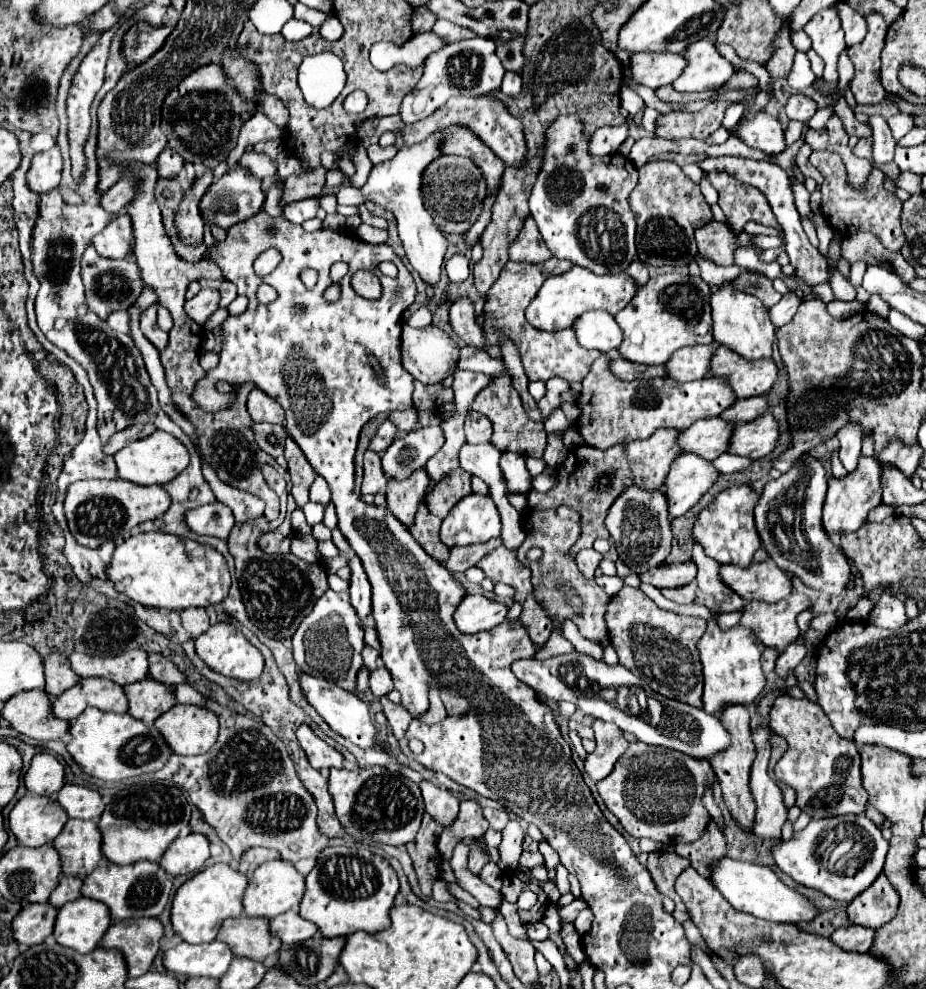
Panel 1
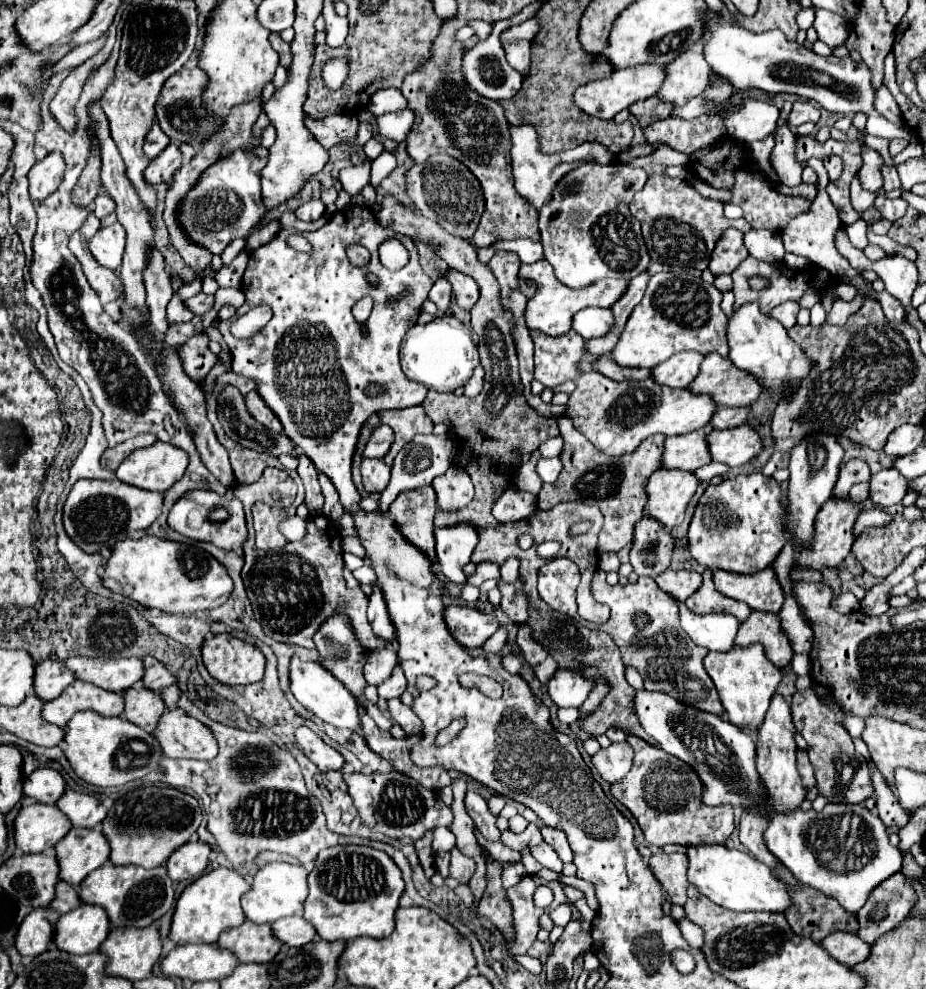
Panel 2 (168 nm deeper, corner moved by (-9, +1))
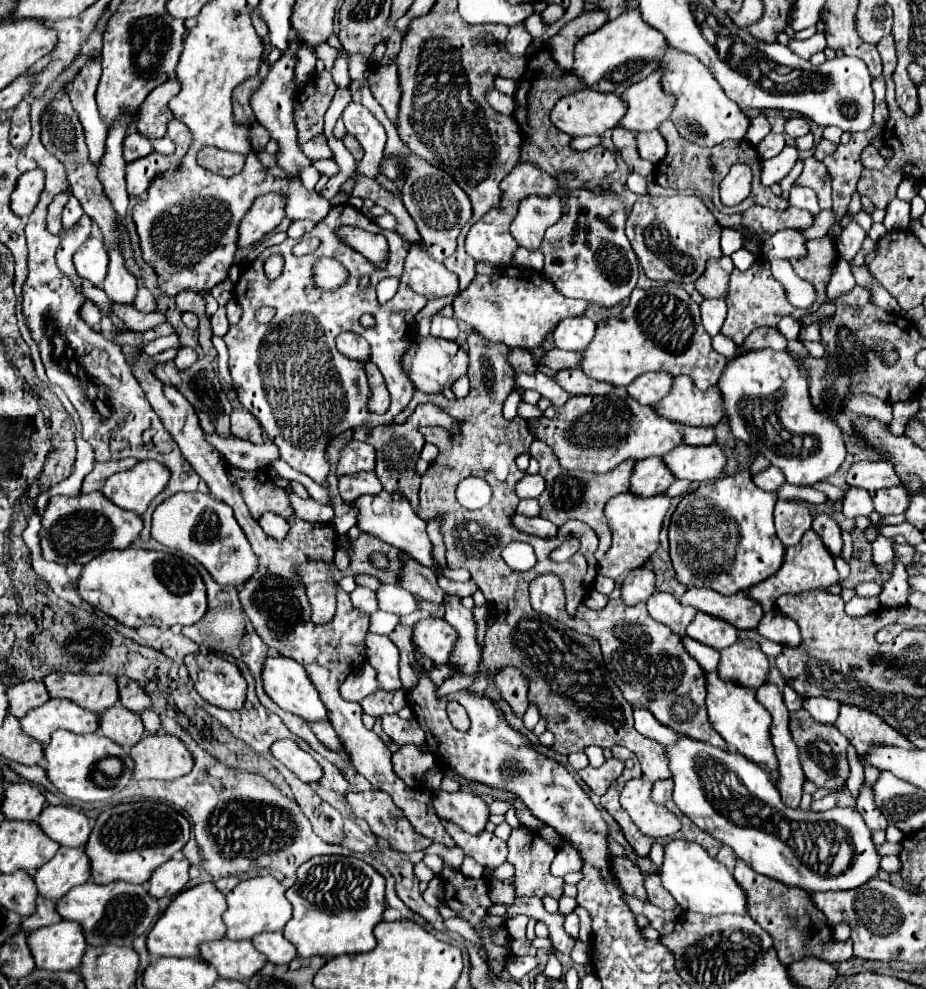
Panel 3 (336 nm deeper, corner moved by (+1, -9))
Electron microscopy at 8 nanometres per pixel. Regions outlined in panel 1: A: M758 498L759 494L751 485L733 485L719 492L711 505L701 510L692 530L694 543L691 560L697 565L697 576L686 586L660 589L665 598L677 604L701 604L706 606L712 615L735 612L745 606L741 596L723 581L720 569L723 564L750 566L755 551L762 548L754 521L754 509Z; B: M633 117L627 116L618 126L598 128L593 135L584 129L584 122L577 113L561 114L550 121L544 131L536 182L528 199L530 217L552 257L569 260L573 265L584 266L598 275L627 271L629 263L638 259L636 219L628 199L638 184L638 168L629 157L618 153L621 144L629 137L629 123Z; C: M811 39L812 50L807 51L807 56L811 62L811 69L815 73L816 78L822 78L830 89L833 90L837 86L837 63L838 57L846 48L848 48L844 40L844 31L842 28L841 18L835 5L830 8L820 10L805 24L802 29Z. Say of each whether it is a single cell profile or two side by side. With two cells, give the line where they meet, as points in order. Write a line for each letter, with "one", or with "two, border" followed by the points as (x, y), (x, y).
A: two, border (694, 541), (698, 541), (708, 555), (722, 564)
B: two, border (592, 135), (588, 143), (591, 153), (595, 155), (617, 153)
C: two, border (812, 50), (824, 62), (822, 77)

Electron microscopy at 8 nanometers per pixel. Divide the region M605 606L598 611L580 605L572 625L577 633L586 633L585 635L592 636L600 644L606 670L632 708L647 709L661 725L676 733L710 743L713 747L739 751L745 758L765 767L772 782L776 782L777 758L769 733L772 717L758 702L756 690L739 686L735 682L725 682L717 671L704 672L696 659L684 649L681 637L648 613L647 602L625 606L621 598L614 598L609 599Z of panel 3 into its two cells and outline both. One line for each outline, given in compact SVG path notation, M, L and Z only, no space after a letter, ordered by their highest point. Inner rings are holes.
M614 598L609 599L605 606L598 611L586 607L586 605L580 605L572 625L578 631L577 633L586 633L585 635L592 636L600 644L606 670L632 708L647 709L661 725L665 725L676 733L710 743L713 747L728 749L722 736L708 720L705 706L707 695L705 672L696 659L684 649L681 637L672 633L672 630L668 626L664 626L664 623L653 619L647 611L647 602L640 602L635 606L625 606L621 598Z
M717 671L705 672L707 695L705 706L709 722L718 732L727 748L739 751L742 756L768 770L772 782L777 780L777 758L770 740L772 717L756 697L756 690L725 682Z

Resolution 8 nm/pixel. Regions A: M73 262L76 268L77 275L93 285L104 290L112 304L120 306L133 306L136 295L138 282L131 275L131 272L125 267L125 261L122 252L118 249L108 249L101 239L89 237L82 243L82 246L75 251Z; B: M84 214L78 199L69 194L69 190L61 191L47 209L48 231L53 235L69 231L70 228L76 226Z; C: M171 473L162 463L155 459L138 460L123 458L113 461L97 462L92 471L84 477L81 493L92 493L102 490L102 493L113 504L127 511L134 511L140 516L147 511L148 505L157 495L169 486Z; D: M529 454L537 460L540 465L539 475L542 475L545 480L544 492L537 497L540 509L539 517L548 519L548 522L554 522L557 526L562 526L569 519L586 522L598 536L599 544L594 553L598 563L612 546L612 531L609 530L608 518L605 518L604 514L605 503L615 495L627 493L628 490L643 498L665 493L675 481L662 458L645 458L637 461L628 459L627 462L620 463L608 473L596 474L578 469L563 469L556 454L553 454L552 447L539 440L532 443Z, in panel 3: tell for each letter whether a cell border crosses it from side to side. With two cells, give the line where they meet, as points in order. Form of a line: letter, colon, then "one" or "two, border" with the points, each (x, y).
A: two, border (109, 249), (107, 273), (101, 287)
B: two, border (69, 194), (68, 200), (61, 212), (63, 231)
C: two, border (139, 460), (130, 468), (112, 474), (105, 481), (102, 489)
D: two, border (636, 461), (632, 467), (628, 483), (629, 489)

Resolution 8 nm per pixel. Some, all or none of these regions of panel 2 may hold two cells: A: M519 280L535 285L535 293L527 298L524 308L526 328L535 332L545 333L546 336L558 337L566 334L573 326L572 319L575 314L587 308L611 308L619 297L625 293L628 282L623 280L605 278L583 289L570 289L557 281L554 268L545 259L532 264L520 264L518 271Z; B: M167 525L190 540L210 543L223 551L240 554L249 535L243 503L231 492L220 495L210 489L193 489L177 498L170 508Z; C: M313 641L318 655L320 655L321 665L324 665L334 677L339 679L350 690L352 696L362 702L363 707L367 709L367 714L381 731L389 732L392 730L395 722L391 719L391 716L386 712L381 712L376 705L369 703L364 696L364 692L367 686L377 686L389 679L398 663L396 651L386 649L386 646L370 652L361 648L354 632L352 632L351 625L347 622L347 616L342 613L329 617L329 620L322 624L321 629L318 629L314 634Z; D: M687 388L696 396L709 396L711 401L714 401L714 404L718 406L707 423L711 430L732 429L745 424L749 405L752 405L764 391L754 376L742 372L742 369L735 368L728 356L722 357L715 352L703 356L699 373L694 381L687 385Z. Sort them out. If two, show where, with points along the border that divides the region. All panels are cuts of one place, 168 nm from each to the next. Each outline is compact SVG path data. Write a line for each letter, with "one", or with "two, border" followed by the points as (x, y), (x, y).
A: one
B: one
C: two, border (367, 652), (362, 670), (362, 676), (367, 685)
D: two, border (718, 407), (723, 405), (731, 407), (745, 406), (748, 408)

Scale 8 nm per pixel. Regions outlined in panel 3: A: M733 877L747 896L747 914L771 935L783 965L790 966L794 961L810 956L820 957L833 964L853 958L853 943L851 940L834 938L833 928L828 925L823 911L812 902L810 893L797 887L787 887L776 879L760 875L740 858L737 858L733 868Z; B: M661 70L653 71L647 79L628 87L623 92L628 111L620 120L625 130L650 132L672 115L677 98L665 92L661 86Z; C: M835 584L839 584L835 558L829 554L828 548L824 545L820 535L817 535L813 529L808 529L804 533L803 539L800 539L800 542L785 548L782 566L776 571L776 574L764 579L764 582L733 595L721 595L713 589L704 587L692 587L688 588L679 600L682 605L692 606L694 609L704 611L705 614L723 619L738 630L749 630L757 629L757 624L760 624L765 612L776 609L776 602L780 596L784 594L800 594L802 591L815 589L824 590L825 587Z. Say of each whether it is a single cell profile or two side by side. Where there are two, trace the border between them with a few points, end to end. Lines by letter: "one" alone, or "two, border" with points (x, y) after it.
A: one
B: one
C: two, border (747, 590), (747, 595), (753, 598), (764, 612)

